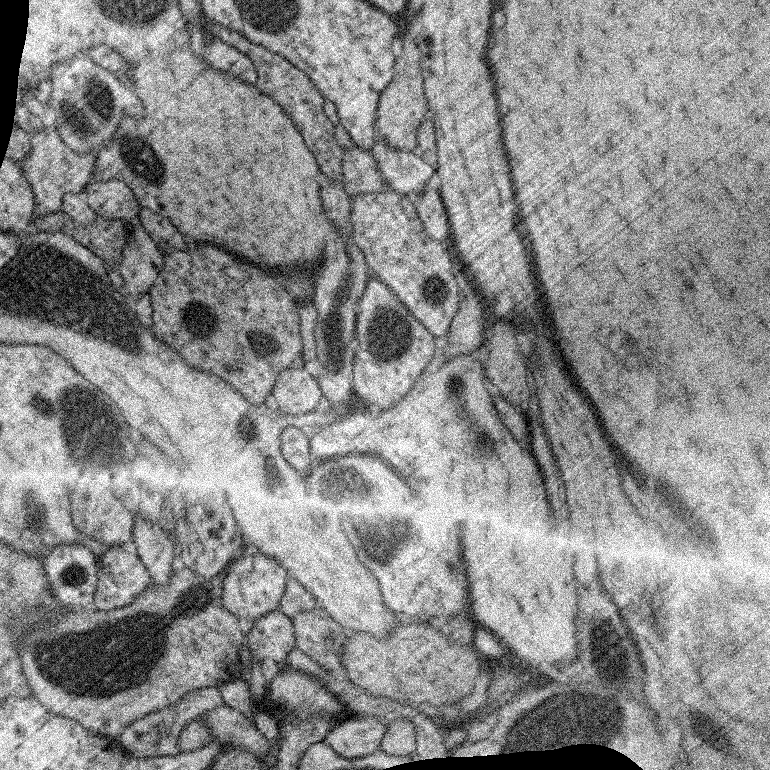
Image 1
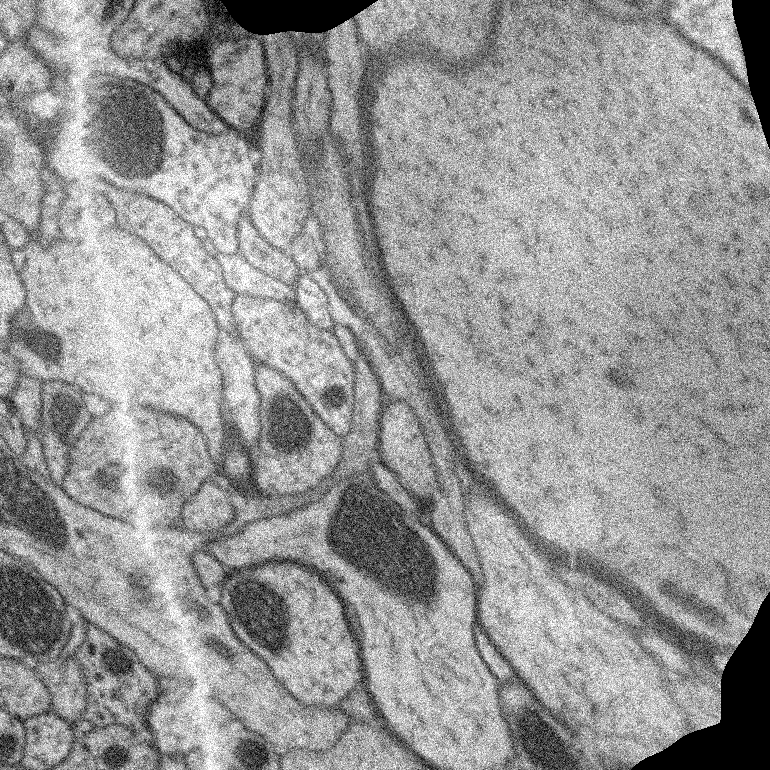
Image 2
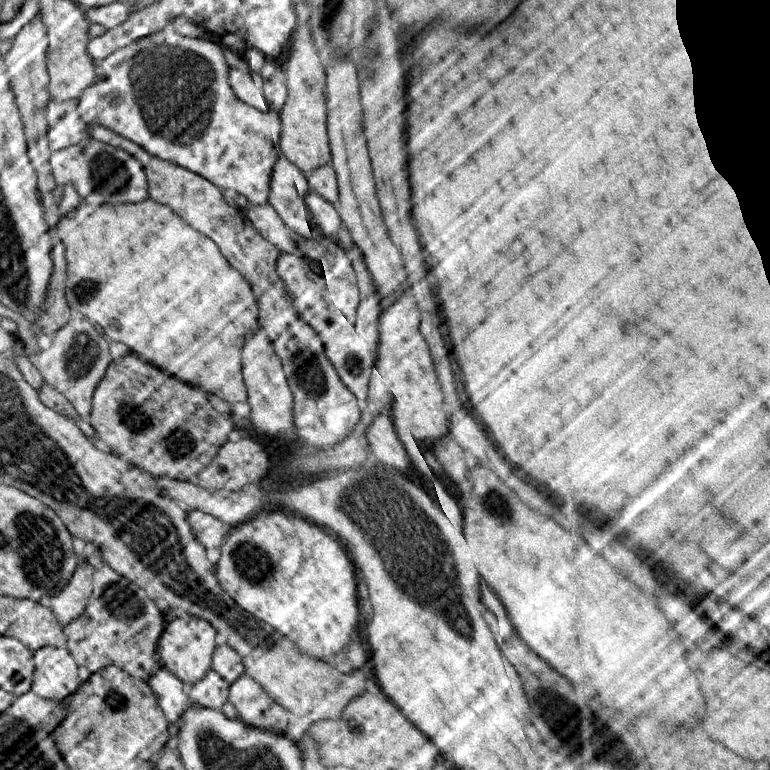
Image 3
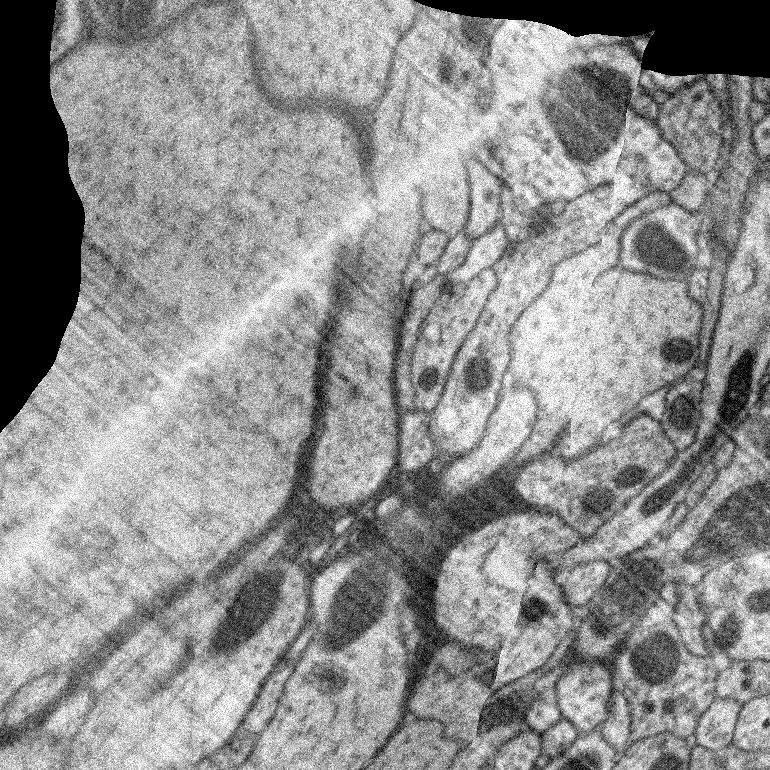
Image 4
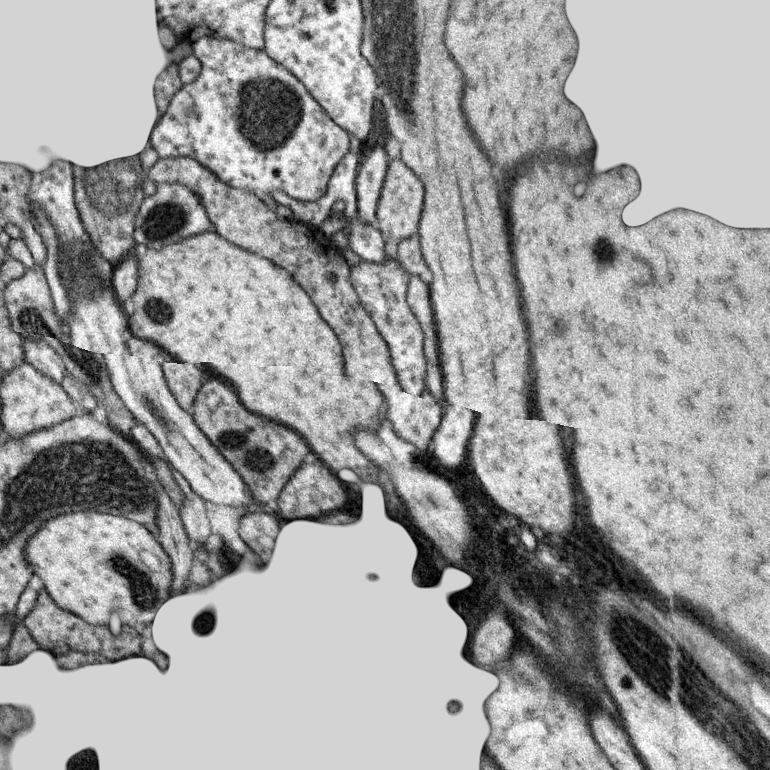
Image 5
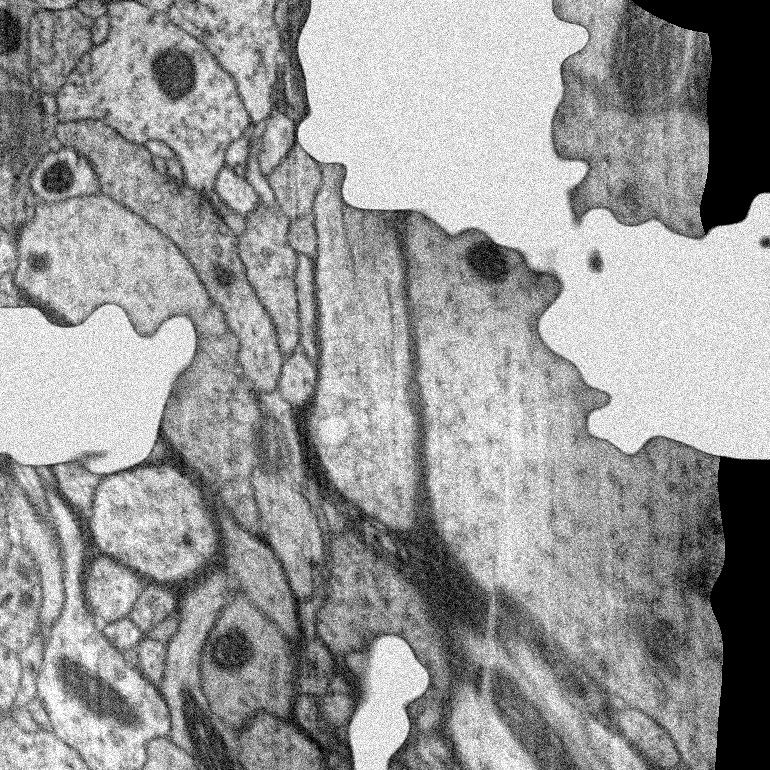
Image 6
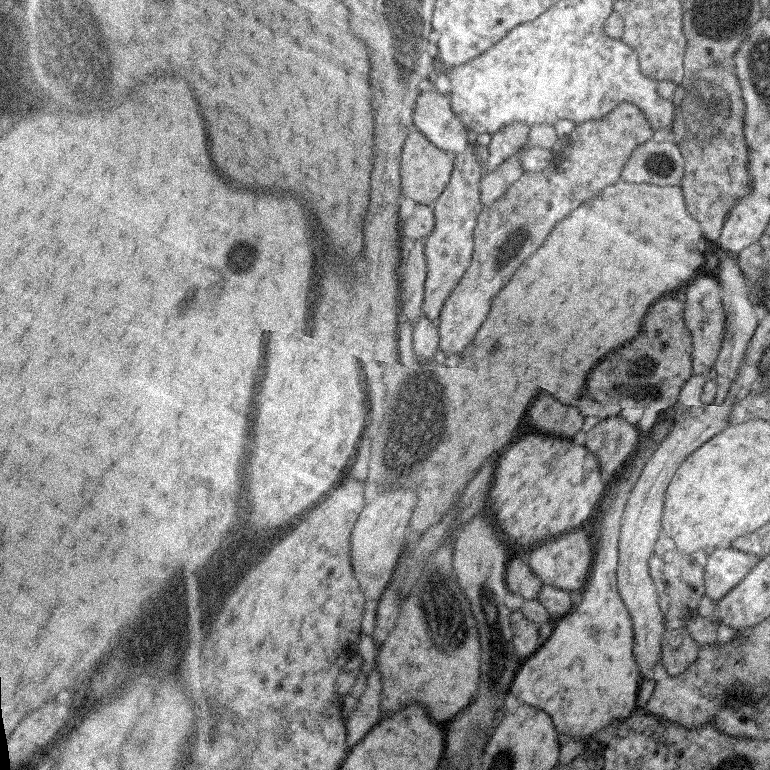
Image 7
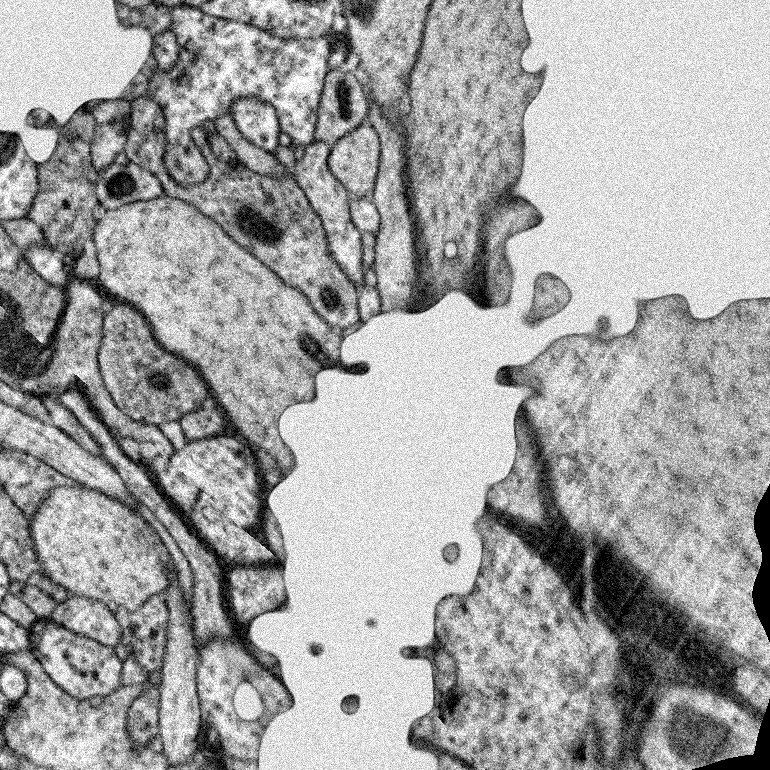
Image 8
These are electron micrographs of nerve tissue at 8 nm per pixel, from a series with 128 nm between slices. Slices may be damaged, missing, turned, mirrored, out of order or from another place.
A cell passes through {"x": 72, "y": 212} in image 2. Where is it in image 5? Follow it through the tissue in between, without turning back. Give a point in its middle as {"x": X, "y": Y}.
{"x": 172, "y": 214}

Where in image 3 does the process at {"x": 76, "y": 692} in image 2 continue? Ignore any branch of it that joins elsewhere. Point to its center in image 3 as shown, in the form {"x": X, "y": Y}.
{"x": 68, "y": 606}

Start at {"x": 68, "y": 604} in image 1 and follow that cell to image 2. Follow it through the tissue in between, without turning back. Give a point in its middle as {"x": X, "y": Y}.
{"x": 1, "y": 738}

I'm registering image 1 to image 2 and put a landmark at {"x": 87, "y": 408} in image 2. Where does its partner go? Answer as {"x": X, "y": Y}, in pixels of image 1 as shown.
{"x": 194, "y": 245}

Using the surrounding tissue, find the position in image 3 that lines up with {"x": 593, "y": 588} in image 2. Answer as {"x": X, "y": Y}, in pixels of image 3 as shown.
{"x": 589, "y": 528}

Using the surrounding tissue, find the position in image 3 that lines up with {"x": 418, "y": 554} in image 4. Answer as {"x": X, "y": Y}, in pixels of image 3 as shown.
{"x": 368, "y": 533}

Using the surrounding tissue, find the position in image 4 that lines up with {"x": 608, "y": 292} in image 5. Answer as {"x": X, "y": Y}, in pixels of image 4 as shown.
{"x": 257, "y": 266}

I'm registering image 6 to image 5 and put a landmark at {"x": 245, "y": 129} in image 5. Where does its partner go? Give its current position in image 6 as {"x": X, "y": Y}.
{"x": 150, "y": 89}

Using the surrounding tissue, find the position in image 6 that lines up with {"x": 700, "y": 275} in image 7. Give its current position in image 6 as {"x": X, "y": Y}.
{"x": 18, "y": 294}

